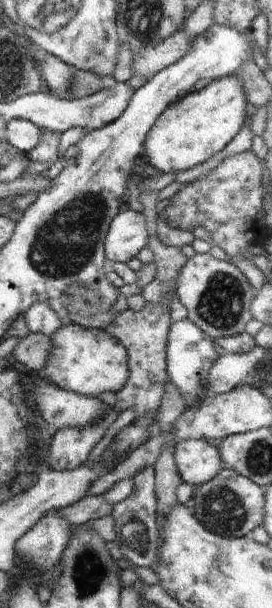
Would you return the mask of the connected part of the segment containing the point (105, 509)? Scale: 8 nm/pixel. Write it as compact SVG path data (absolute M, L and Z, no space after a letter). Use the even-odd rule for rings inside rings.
M86 495L78 502L64 507L61 511L71 526L84 525L91 520L108 516L113 510L113 504L108 503L102 495Z

